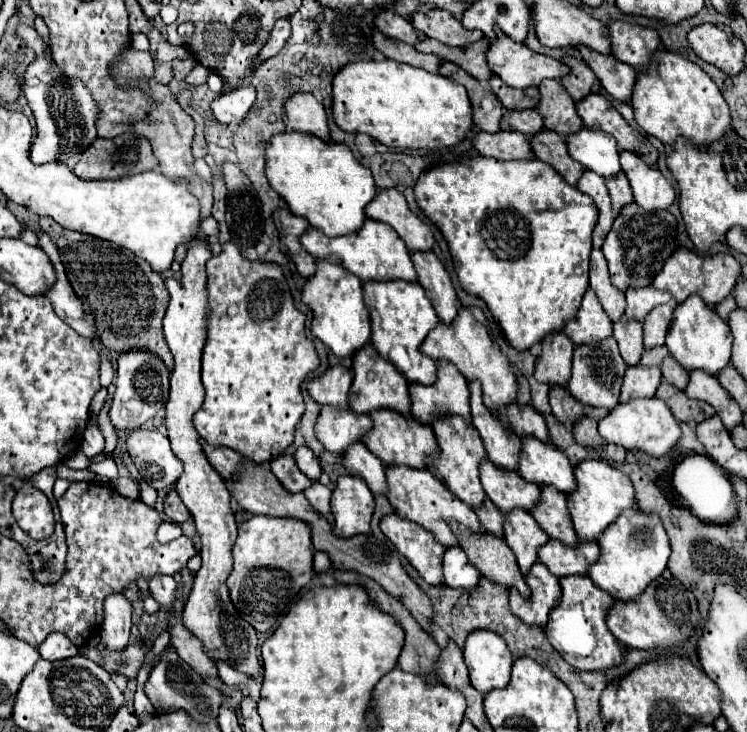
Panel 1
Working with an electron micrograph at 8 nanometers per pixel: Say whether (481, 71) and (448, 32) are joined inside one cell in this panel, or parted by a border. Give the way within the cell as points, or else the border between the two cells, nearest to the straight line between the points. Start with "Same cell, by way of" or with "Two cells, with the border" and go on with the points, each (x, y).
Two cells, with the border (426, 37), (432, 38), (433, 40), (438, 40), (443, 44), (454, 47), (466, 46), (467, 44), (478, 42), (479, 40), (482, 40), (484, 37)

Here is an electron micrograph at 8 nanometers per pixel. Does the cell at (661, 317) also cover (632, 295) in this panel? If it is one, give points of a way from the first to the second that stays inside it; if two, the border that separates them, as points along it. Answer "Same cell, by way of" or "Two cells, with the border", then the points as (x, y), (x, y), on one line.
Two cells, with the border (642, 323), (643, 320), (645, 320), (645, 318), (649, 315), (649, 312), (653, 311), (653, 308), (659, 307), (661, 304), (668, 304), (672, 299)

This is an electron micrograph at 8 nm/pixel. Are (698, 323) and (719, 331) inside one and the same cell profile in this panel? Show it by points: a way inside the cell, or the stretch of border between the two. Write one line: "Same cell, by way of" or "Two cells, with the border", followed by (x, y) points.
Same cell, by way of (708, 327)

